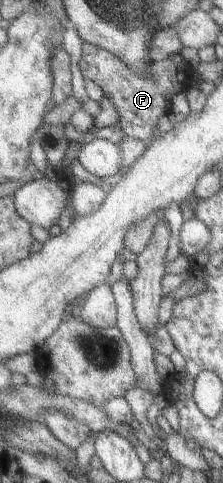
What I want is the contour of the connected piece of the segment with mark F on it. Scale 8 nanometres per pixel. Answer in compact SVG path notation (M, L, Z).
M83 41L82 55L79 65L83 76L100 85L105 95L116 105L120 111L123 133L144 140L147 145L152 143L153 131L157 129L161 117L172 113L173 97L181 92L187 93L195 81L195 68L181 54L152 63L147 78L137 75L121 56L94 43Z

